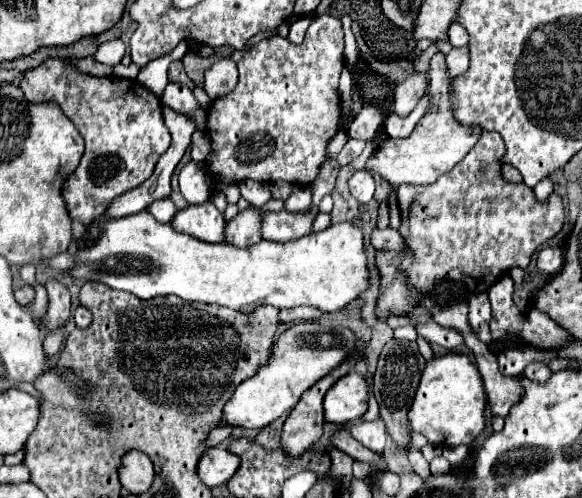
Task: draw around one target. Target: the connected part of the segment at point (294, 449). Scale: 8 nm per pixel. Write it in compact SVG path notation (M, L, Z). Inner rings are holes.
M358 353L352 355L336 371L332 371L332 375L326 375L324 379L320 379L320 383L310 387L310 391L306 391L300 403L294 407L294 411L290 413L290 417L282 427L282 437L280 437L280 447L284 447L288 455L302 455L322 437L324 395L340 377L344 377L350 371L356 359L358 359Z

